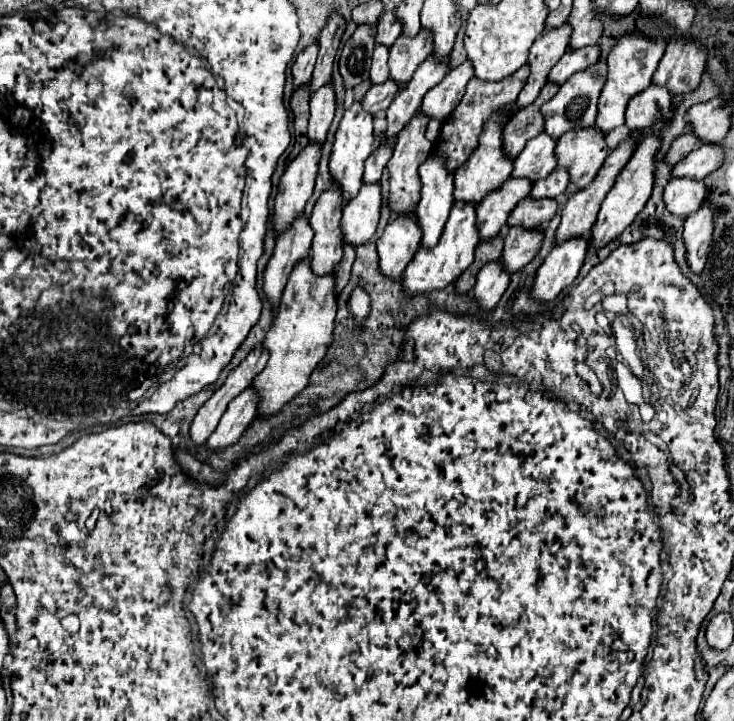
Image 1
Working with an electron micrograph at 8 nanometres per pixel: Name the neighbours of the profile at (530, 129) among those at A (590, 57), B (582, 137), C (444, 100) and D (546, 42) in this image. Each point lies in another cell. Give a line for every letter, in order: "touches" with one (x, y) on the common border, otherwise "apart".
A: touches (553, 84)
B: apart
C: apart
D: touches (536, 97)

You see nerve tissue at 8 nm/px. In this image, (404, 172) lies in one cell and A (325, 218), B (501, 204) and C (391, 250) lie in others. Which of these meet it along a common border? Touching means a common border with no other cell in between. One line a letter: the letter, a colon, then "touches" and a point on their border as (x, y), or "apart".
A: apart
B: apart
C: touches (403, 215)

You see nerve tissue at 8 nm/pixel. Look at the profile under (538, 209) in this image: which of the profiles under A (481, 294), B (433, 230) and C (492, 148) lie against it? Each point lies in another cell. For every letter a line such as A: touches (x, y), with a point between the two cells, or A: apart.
A: apart
B: apart
C: apart

